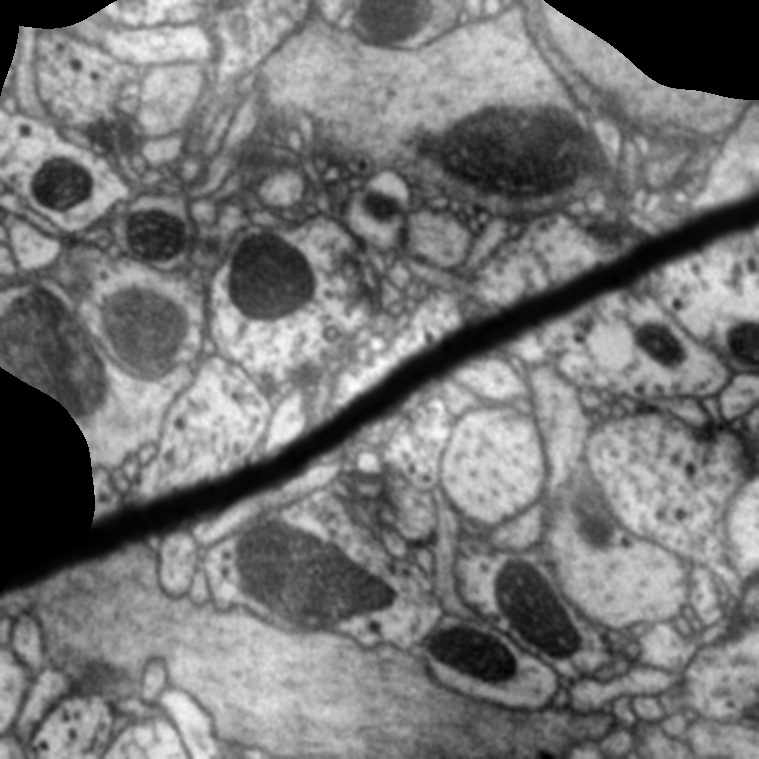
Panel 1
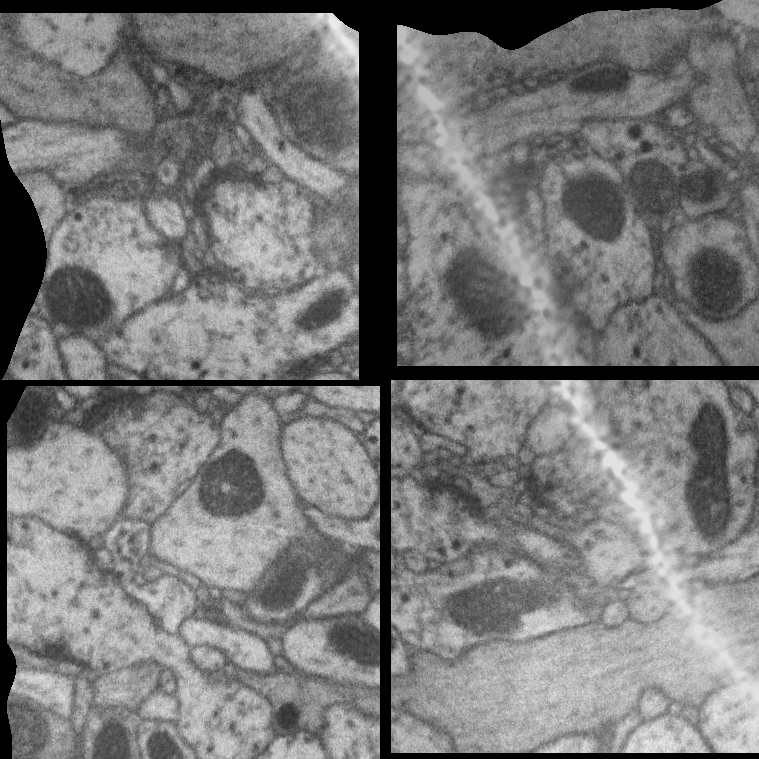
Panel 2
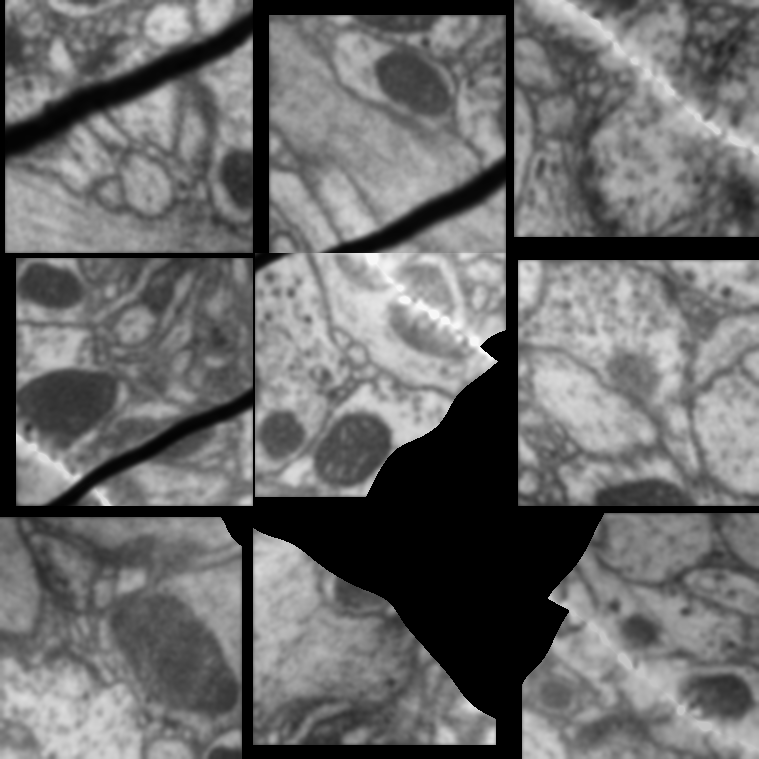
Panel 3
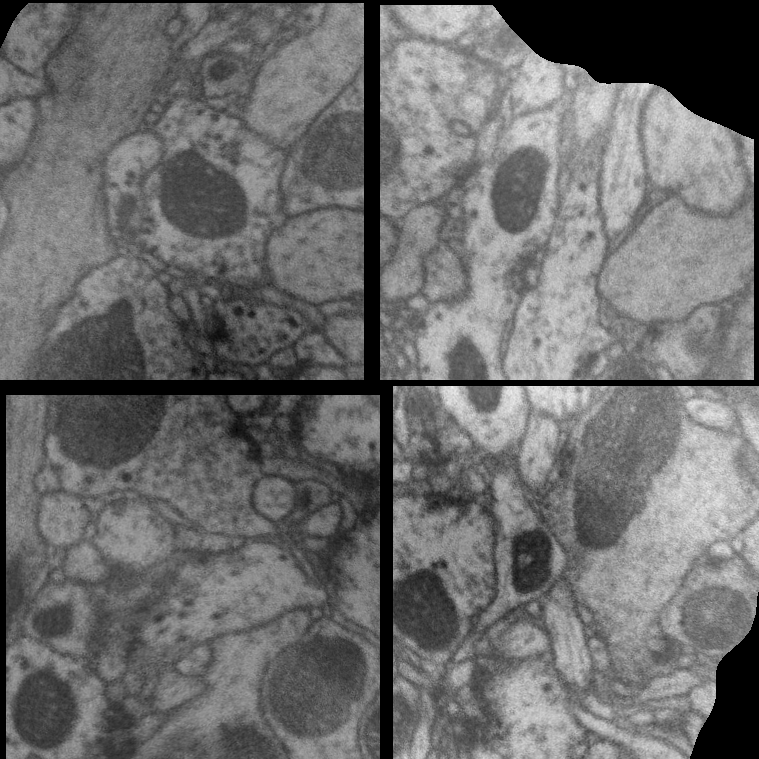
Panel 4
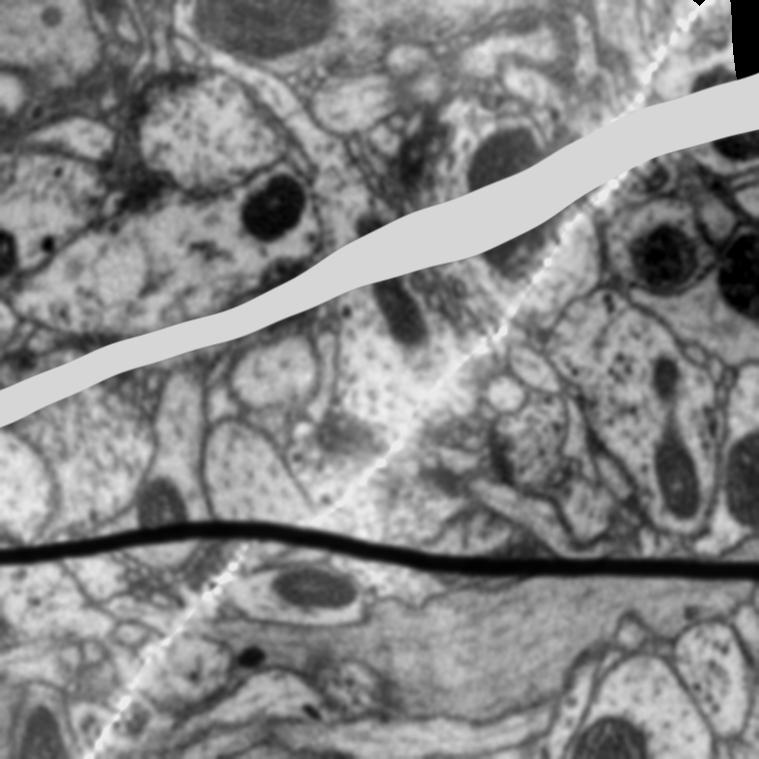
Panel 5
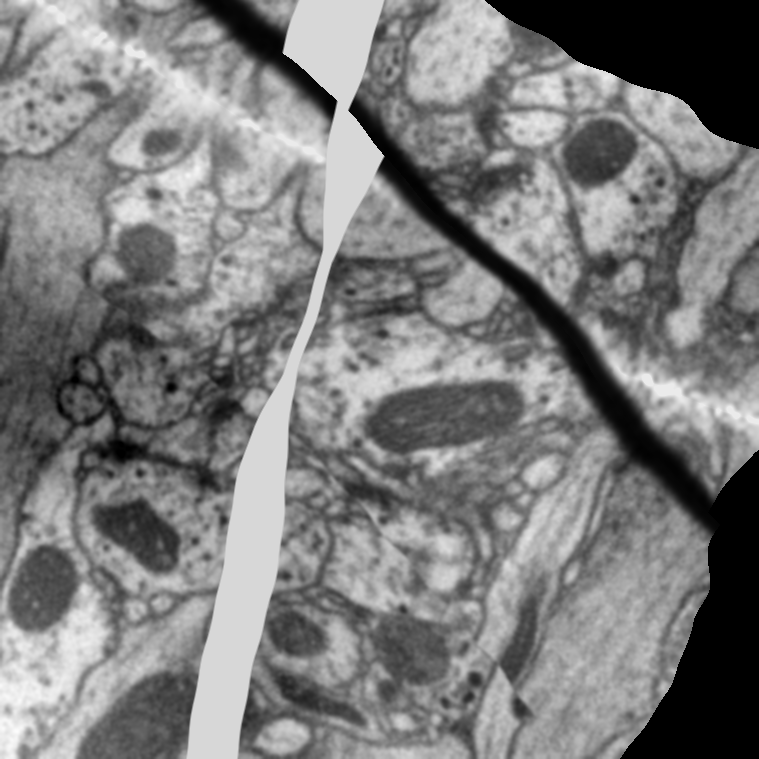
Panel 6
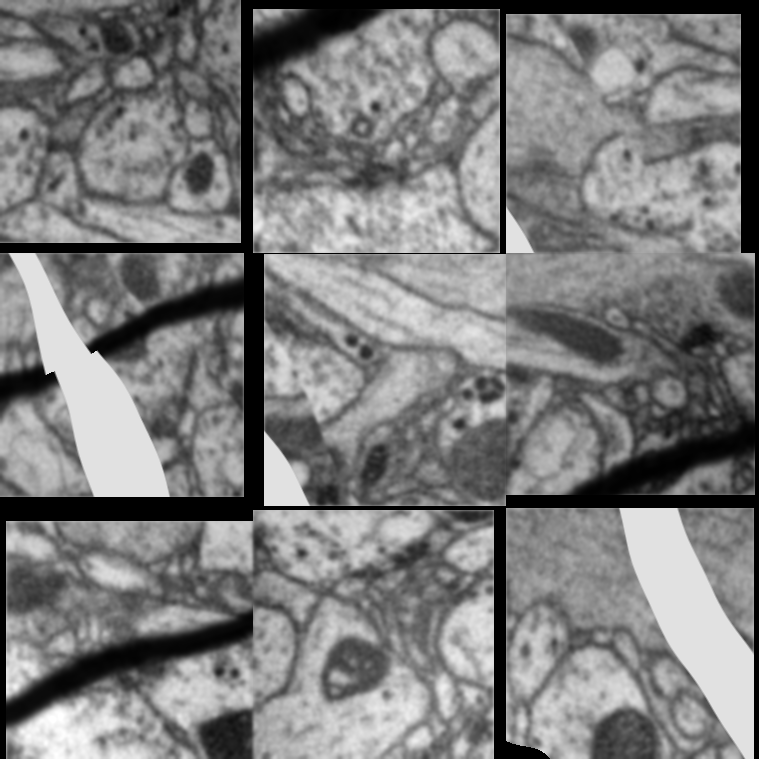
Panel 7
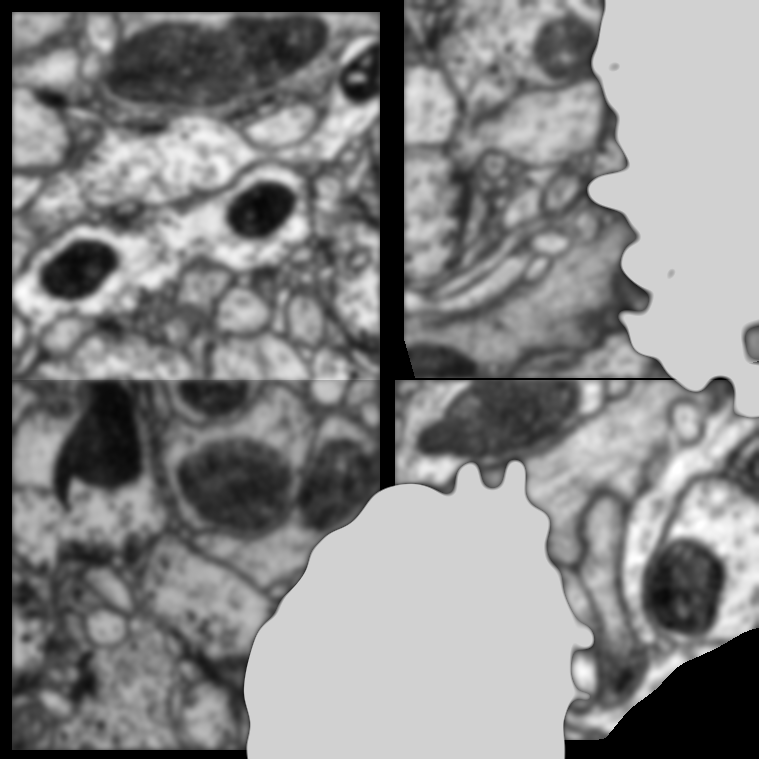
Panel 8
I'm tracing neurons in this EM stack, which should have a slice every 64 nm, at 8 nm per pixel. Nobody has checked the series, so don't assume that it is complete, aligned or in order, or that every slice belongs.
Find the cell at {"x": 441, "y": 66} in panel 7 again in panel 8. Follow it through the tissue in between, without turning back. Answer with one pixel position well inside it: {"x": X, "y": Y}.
{"x": 243, "y": 309}

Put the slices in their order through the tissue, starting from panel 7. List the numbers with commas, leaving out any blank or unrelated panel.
7, 6, 2, 5, 1, 3, 8, 4

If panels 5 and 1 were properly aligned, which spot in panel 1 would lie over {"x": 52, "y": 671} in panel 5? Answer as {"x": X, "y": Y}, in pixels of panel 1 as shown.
{"x": 711, "y": 749}

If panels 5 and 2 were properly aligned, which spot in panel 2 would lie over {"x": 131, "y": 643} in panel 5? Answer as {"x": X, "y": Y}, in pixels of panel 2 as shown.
{"x": 198, "y": 666}

